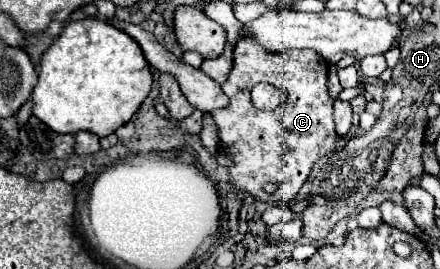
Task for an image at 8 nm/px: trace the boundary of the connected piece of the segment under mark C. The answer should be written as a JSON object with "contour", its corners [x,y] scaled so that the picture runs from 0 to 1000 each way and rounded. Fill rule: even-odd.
{"contour":[[[550,138],[532,175],[532,242],[518,279],[518,301],[505,316],[509,346],[523,361],[518,405],[482,413],[486,457],[495,472],[500,509],[500,561],[527,591],[527,613],[518,621],[518,680],[545,710],[568,717],[577,740],[600,755],[664,755],[682,710],[682,695],[695,680],[709,613],[732,584],[759,561],[764,546],[764,480],[755,450],[755,390],[759,368],[741,323],[745,294],[745,234],[732,212],[718,212],[705,182],[677,182],[664,197],[600,197],[582,152],[564,152]],[[582,309],[614,309],[632,323],[650,368],[618,413],[591,413],[568,375],[568,331]],[[600,680],[623,680],[632,710],[623,725],[605,725],[595,710]]]}

